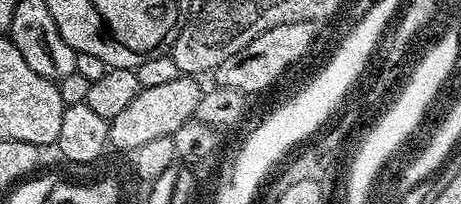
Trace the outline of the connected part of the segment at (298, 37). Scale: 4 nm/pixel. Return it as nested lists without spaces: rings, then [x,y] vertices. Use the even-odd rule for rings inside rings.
[[[295,22],[294,24],[278,24],[278,28],[270,28],[246,44],[242,52],[238,52],[230,60],[226,60],[214,71],[219,85],[225,90],[238,90],[245,96],[260,94],[268,90],[299,58],[308,54],[312,41],[316,38],[317,27],[311,22]]]

